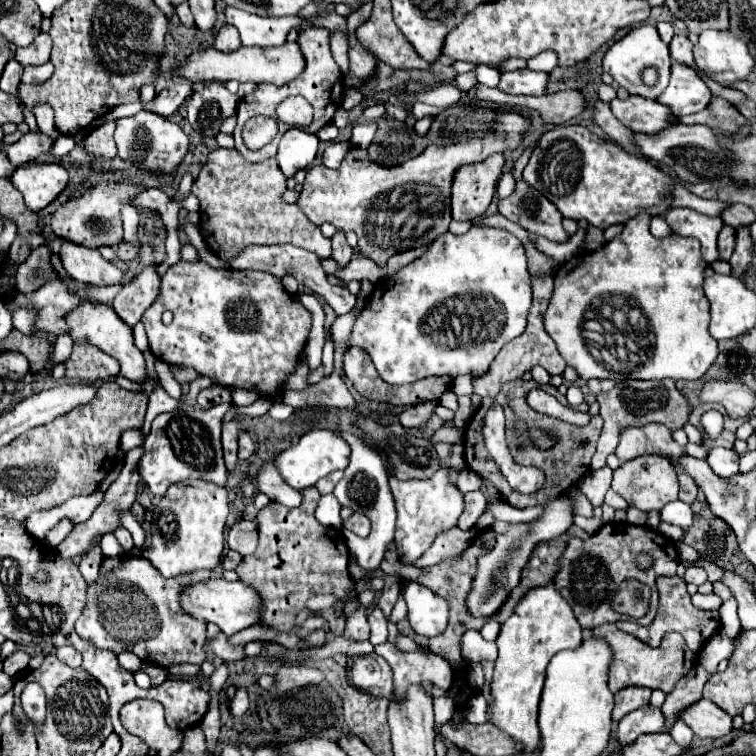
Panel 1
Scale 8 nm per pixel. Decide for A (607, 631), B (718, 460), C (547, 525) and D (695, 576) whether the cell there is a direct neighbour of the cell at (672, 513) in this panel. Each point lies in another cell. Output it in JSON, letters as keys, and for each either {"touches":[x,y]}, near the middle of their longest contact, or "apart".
{"A":"apart","B":"apart","C":"apart","D":"apart"}

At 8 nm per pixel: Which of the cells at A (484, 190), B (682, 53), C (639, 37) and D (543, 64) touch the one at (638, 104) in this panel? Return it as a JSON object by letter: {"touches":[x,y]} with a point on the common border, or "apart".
{"A":"apart","B":"apart","C":{"touches":[643,96]},"D":"apart"}

